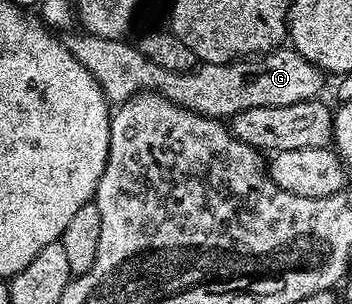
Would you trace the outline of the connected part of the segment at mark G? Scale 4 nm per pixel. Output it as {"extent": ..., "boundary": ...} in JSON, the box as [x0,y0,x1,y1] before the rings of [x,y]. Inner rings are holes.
{"extent":[66,34,325,118],"boundary":[[[87,34],[67,37],[66,43],[70,54],[94,74],[98,86],[104,92],[113,105],[119,106],[125,100],[136,95],[137,92],[157,91],[167,100],[173,100],[178,106],[182,106],[191,112],[197,112],[203,116],[215,116],[217,118],[231,118],[240,111],[251,110],[255,107],[282,107],[290,106],[291,103],[306,102],[317,99],[324,88],[325,73],[318,66],[314,66],[302,54],[298,54],[291,46],[275,48],[273,52],[266,52],[251,58],[233,60],[230,64],[206,64],[201,63],[199,67],[191,72],[171,72],[162,70],[162,66],[154,66],[154,62],[146,59],[127,39],[111,40],[110,38],[98,38]]]}

